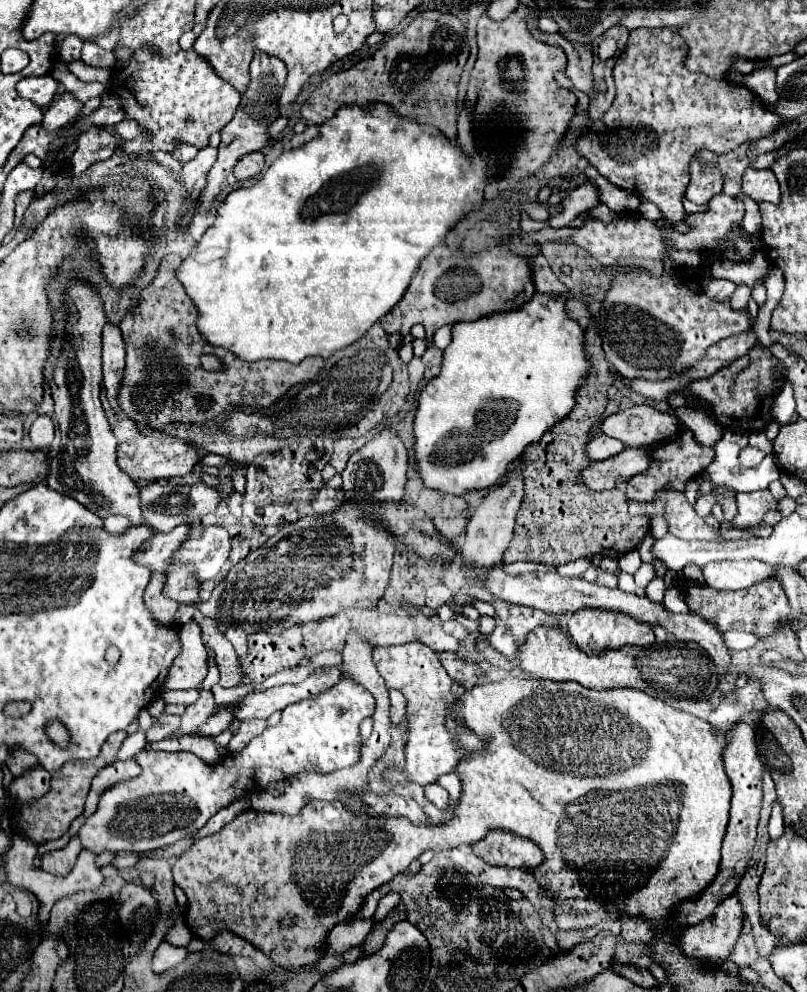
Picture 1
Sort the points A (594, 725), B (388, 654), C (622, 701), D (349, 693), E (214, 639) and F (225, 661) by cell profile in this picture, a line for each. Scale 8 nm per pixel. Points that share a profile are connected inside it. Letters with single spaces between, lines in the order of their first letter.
A C
B
D
E F

